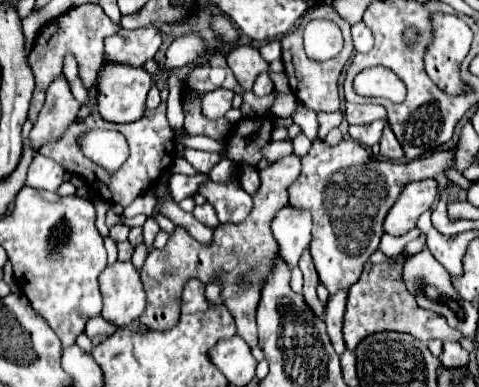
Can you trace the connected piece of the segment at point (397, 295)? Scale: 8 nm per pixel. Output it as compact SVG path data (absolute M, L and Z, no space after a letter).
M380 250L374 252L372 258L366 262L360 280L348 292L344 328L342 328L348 350L354 352L360 340L364 340L364 336L370 336L376 332L392 332L392 330L406 332L422 342L428 342L434 338L442 342L446 340L458 342L462 338L462 334L444 334L444 318L416 304L416 300L412 298L412 294L406 290L402 282L402 264L404 264L402 256L388 258Z

